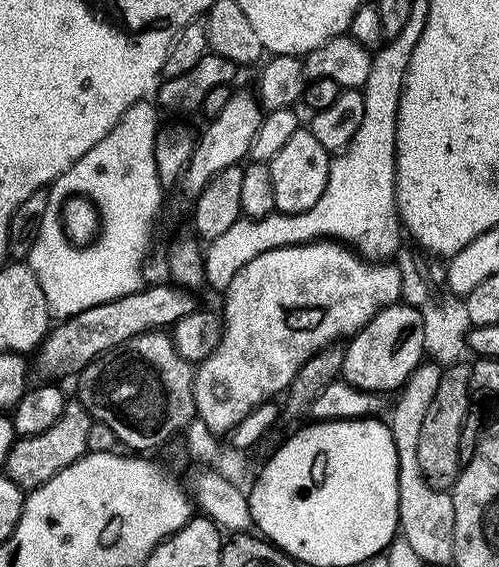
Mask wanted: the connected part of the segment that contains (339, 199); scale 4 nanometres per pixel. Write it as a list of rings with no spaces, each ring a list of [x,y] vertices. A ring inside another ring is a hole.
[[[414,17],[407,21],[399,37],[387,45],[373,60],[373,68],[363,88],[365,108],[363,125],[344,151],[329,164],[329,180],[319,209],[312,212],[313,227],[326,231],[326,236],[353,239],[352,246],[362,256],[389,261],[401,243],[403,228],[397,213],[397,103],[405,70],[409,68],[409,52],[416,49],[425,34],[425,20]]]

